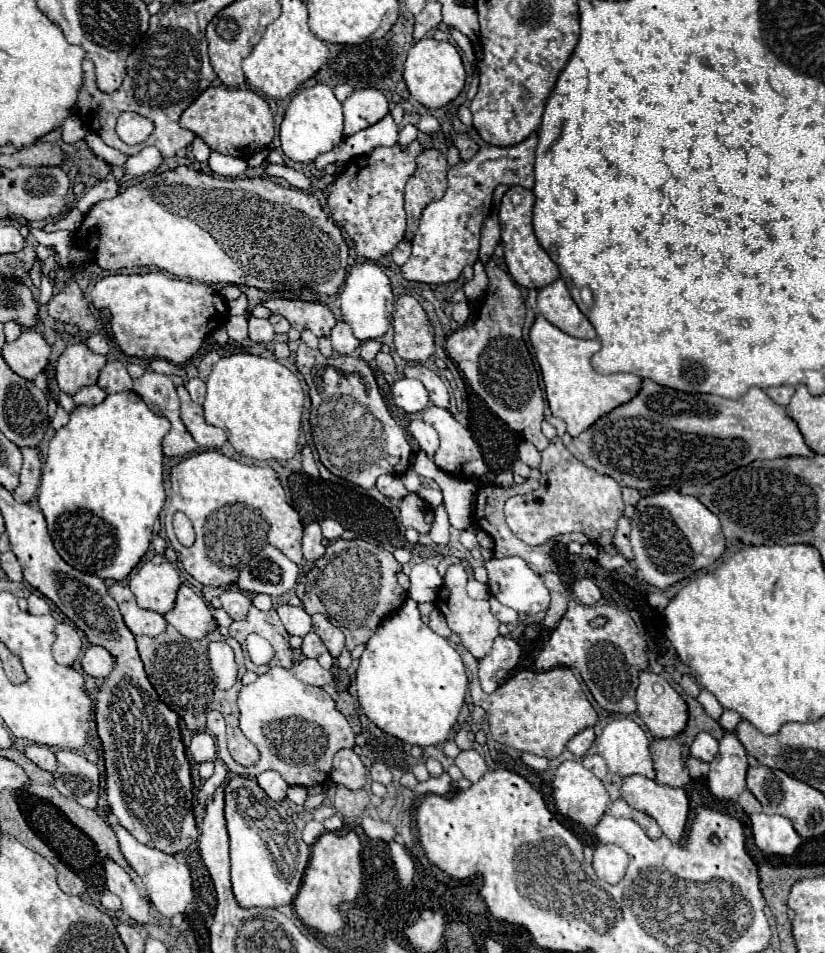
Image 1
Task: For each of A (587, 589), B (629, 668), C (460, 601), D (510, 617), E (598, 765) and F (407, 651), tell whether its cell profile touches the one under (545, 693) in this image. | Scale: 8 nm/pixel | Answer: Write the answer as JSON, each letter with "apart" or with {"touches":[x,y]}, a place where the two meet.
{"A":"apart","B":{"touches":[558,666]},"C":{"touches":[469,651]},"D":"apart","E":"apart","F":{"touches":[464,666]}}

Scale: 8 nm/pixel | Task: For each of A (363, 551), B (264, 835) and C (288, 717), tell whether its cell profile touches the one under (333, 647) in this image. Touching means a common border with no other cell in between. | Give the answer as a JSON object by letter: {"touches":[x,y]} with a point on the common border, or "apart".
{"A":{"touches":[334,624]},"B":"apart","C":"apart"}

